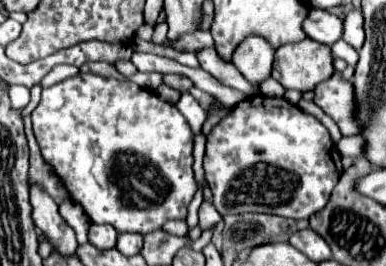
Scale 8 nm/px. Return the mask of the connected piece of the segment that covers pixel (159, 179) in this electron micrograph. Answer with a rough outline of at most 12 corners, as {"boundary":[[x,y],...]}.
{"boundary":[[100,75],[42,89],[42,157],[92,223],[186,219],[176,105]]}

